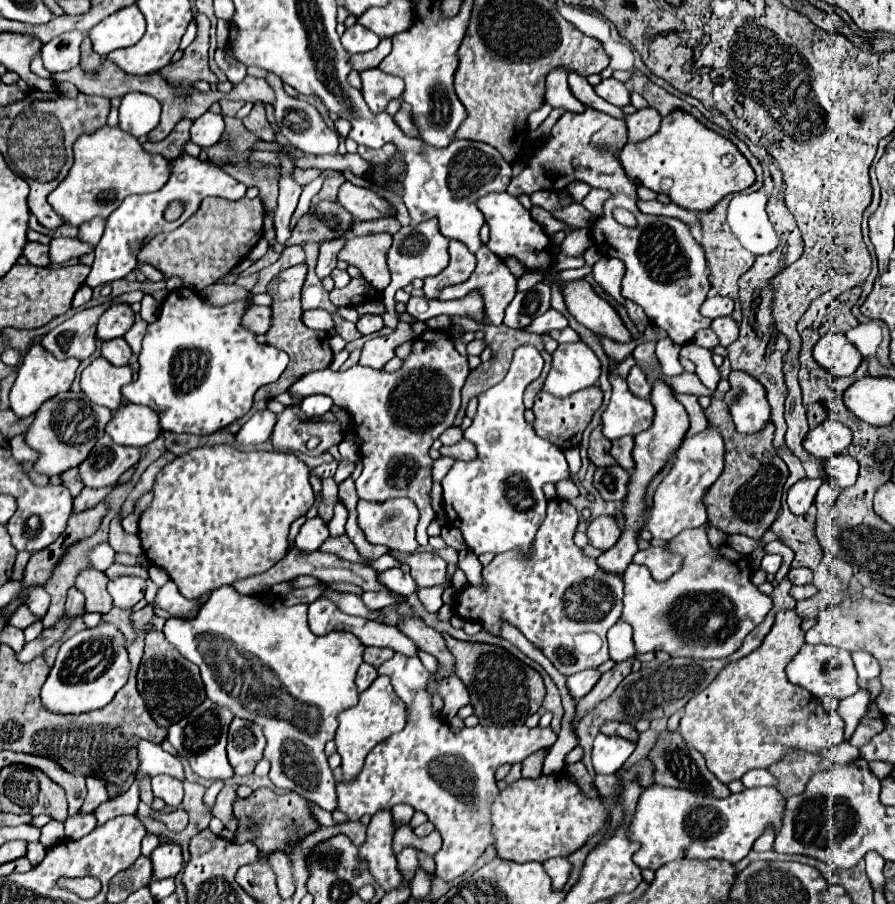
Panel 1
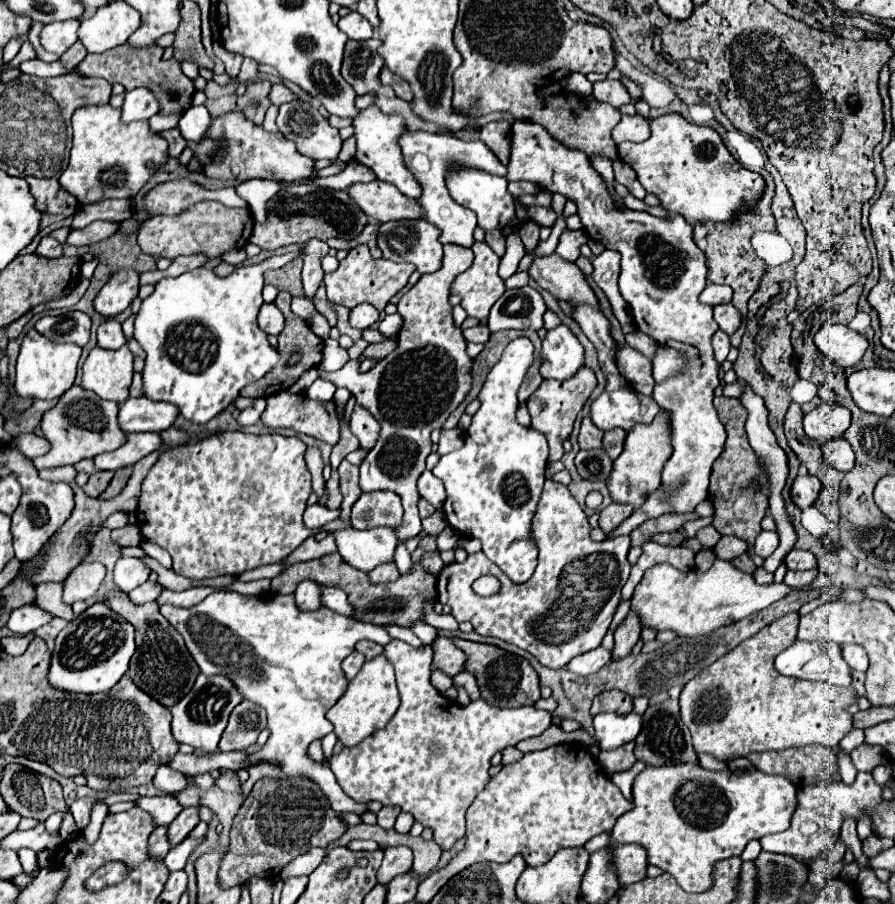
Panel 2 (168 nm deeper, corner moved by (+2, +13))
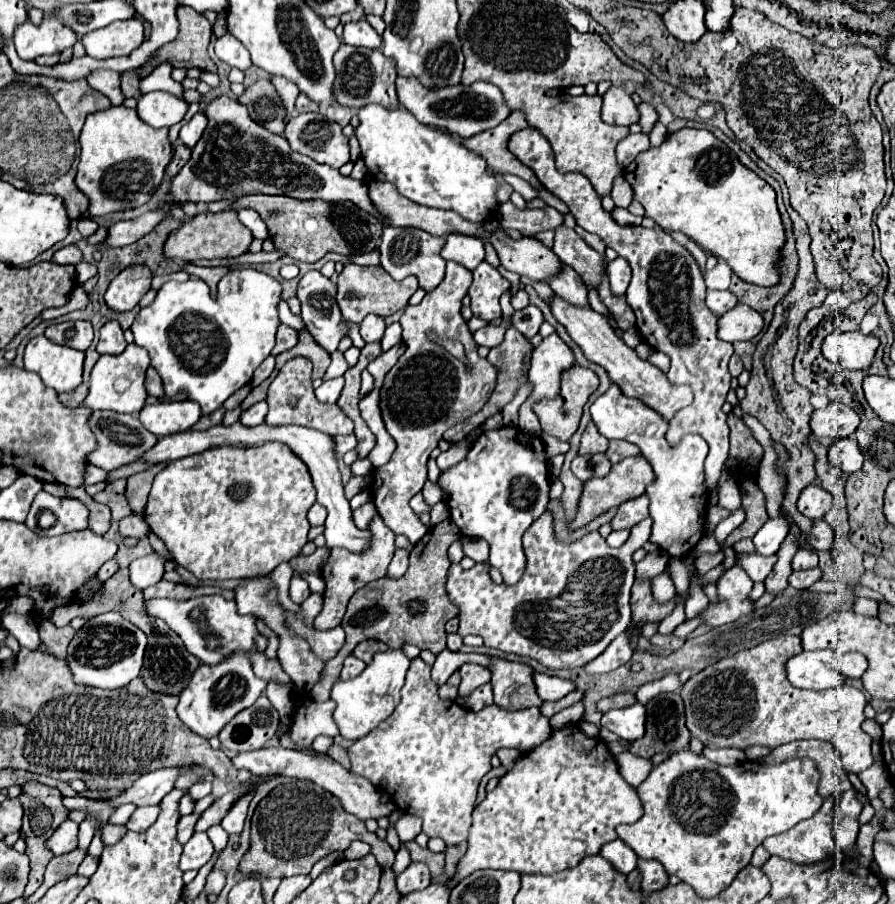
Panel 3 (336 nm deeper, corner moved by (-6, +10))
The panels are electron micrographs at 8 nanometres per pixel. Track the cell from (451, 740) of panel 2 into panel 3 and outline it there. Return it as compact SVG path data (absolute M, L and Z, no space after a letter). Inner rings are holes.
M422 658L412 660L406 684L402 686L402 700L378 728L374 728L368 736L356 740L348 750L352 760L352 772L368 778L380 792L386 792L400 812L408 812L422 818L422 832L442 838L448 846L456 846L468 838L468 830L472 824L472 810L478 796L478 786L482 776L492 768L490 758L500 748L514 750L532 750L544 738L550 736L550 720L540 714L538 708L526 710L502 710L500 706L486 706L480 712L466 710L454 700L442 700L438 696L438 686L430 678L430 666L422 662Z

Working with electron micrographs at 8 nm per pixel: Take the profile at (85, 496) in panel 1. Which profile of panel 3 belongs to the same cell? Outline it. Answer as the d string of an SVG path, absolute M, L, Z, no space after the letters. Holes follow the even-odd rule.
M114 480L106 484L106 488L98 494L94 494L94 500L100 504L106 504L112 512L112 520L122 520L124 516L130 516L130 506L124 498L126 480Z

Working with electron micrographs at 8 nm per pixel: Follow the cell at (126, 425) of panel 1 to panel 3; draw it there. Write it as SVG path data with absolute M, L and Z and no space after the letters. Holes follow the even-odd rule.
M156 402L144 406L140 412L140 420L146 430L156 436L168 436L190 430L200 420L200 406L196 402Z

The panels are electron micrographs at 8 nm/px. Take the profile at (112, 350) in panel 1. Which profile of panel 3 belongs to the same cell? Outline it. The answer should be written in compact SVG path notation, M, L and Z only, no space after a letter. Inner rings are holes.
M110 320L102 326L100 330L100 340L96 346L98 354L122 354L126 348L126 340L124 340L124 332L120 328L120 324L116 320Z

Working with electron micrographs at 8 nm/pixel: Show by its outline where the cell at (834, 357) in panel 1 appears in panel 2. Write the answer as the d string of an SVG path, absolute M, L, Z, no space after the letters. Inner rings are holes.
M826 323L814 337L816 347L840 367L856 365L868 349L868 339L846 325Z

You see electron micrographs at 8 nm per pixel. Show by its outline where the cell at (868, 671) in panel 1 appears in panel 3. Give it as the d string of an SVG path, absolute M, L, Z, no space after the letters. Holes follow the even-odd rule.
M848 652L842 656L842 674L844 678L859 679L868 668L868 661L862 654L856 652Z

